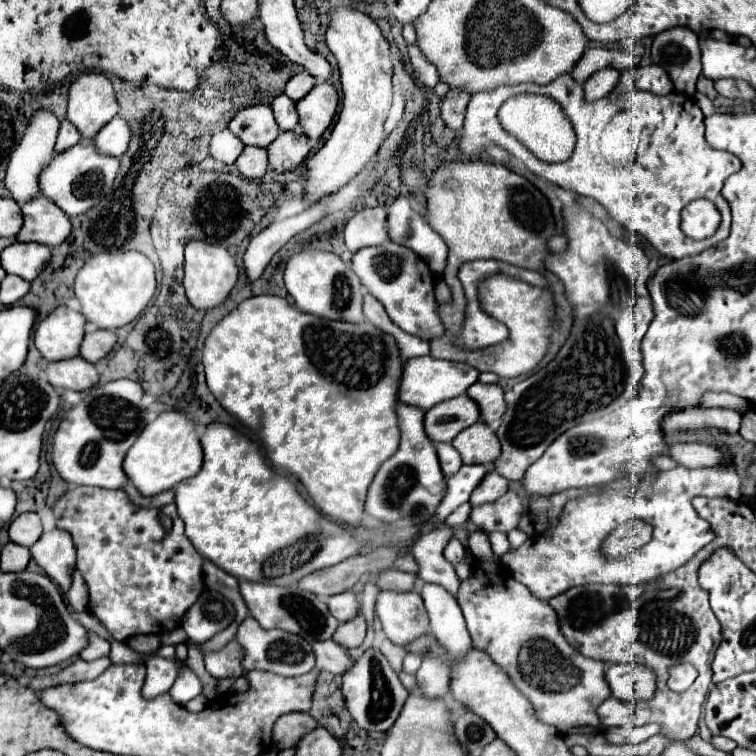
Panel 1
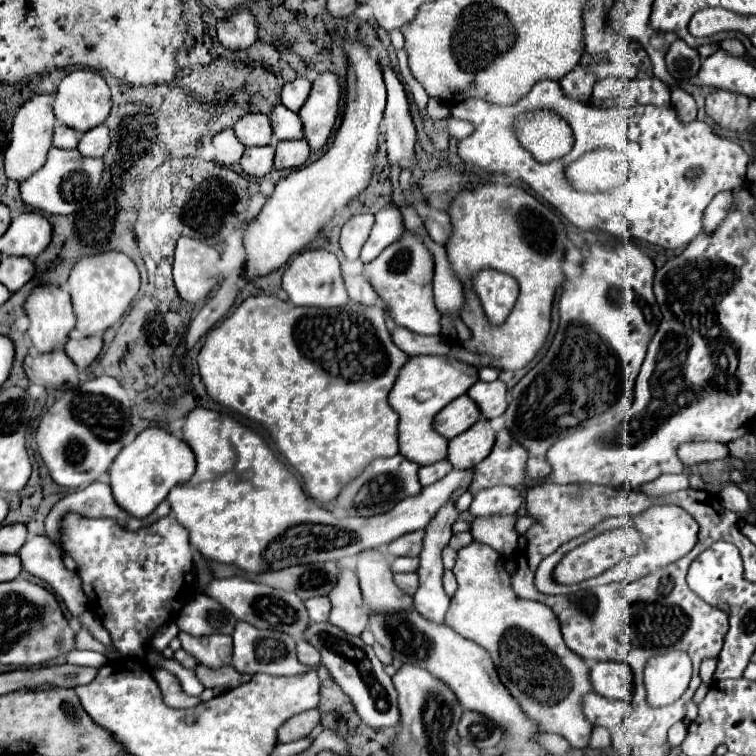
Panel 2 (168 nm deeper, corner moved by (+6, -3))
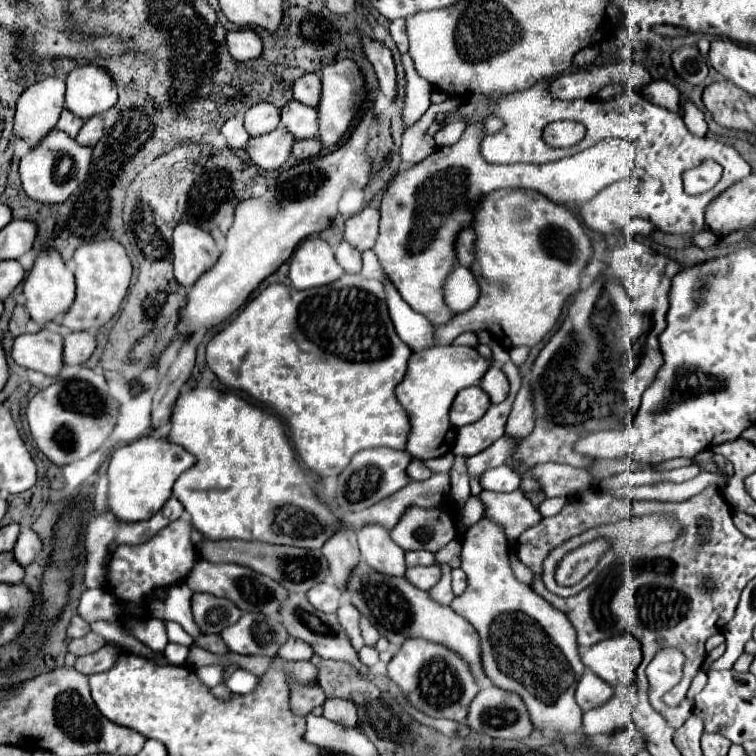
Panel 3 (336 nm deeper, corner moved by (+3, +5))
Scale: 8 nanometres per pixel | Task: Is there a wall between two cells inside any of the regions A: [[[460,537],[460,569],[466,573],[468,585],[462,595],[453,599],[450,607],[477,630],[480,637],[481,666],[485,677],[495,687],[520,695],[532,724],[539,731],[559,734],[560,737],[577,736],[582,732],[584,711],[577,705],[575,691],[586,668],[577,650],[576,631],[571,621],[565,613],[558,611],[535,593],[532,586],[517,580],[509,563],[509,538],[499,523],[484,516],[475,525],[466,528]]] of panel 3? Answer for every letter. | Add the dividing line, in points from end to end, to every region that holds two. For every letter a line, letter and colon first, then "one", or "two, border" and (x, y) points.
A: one

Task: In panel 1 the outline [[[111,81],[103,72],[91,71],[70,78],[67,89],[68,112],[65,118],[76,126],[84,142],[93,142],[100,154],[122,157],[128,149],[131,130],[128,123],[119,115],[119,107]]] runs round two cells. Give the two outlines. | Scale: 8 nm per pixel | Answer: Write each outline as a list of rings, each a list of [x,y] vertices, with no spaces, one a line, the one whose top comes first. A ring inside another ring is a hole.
[[[98,71],[81,73],[70,78],[70,86],[67,89],[68,112],[66,112],[65,118],[68,118],[80,131],[84,142],[92,142],[92,138],[98,130],[119,115],[117,98],[110,82],[103,72]]]
[[[117,115],[98,130],[92,142],[100,154],[122,157],[122,154],[128,149],[130,139],[130,126],[120,115]]]

